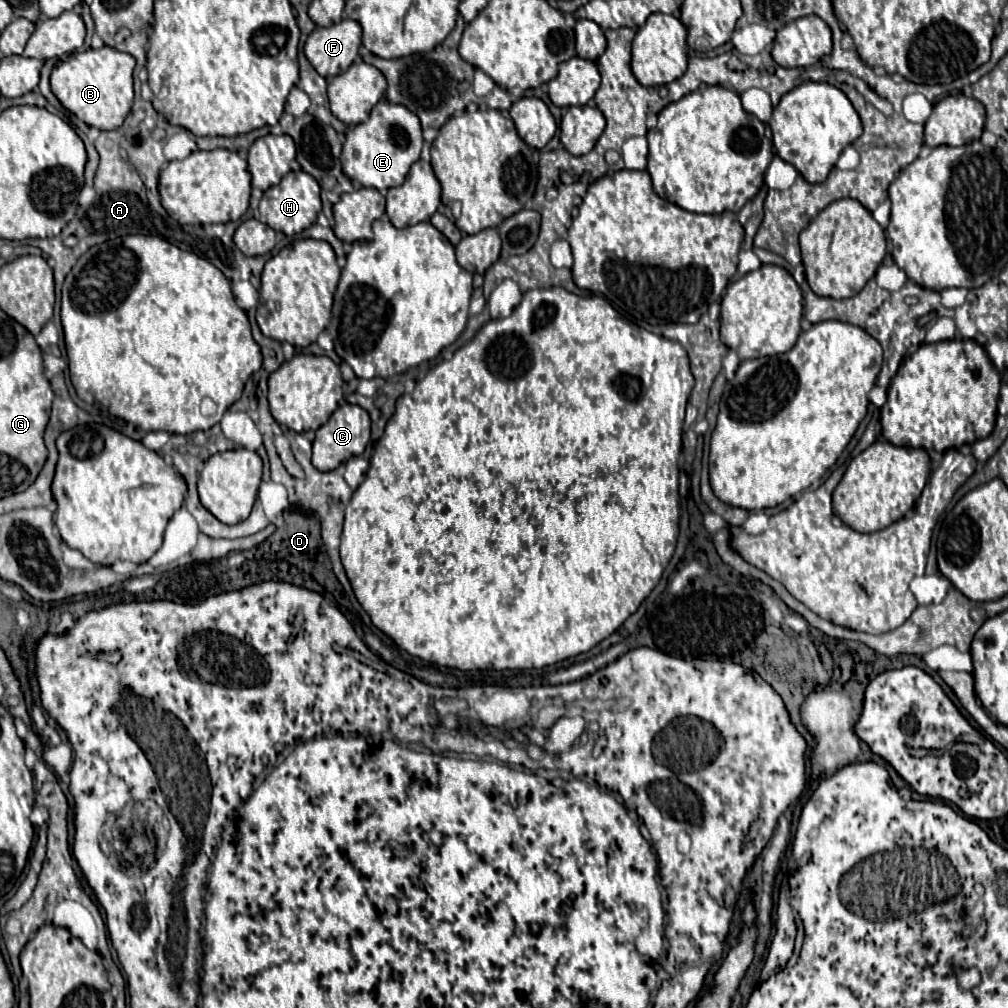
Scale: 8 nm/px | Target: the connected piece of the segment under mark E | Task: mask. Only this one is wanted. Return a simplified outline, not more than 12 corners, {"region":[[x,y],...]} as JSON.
{"region":[[382,99],[346,131],[342,171],[362,187],[404,183],[420,119]]}

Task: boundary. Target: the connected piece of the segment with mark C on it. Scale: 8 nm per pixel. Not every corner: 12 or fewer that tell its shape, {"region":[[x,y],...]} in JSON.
{"region":[[340,405],[316,431],[312,463],[332,471],[360,455],[370,417]]}

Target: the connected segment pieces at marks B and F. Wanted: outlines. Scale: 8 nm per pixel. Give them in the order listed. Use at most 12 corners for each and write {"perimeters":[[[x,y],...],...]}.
{"perimeters":[[[112,47],[76,51],[50,89],[100,131],[132,107],[134,57]],[[354,19],[316,27],[304,45],[326,79],[358,57],[362,27]]]}

